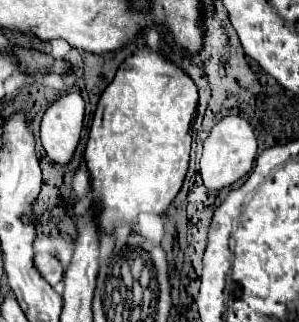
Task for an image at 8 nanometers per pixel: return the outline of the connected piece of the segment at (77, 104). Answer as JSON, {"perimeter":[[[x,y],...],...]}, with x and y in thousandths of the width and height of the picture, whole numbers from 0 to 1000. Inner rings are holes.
{"perimeter":[[[217,289],[144,357],[137,444],[157,488],[191,512],[224,512],[271,432],[284,314],[264,289]]]}

